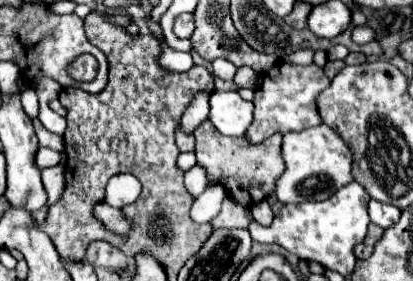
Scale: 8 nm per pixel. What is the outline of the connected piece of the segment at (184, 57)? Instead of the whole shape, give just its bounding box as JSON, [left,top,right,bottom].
[158,40,194,72]

